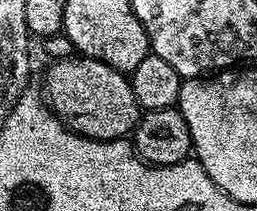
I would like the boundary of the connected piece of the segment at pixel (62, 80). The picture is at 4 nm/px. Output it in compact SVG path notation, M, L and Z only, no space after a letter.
M73 55L53 60L44 73L43 100L68 129L95 141L118 141L135 130L142 116L132 82L114 67L93 57Z

